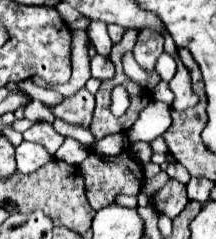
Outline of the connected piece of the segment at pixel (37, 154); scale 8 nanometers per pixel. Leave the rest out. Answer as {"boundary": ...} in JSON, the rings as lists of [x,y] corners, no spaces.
{"boundary":[[[22,142],[16,148],[16,162],[18,162],[18,170],[22,170],[24,174],[28,172],[36,172],[38,168],[42,168],[52,156],[42,150],[40,144],[32,144],[32,142]]]}

